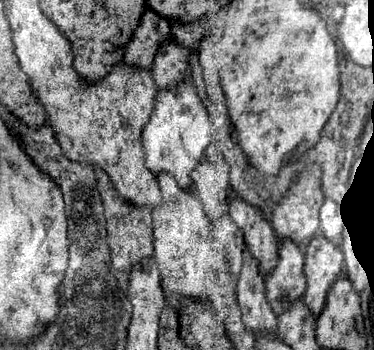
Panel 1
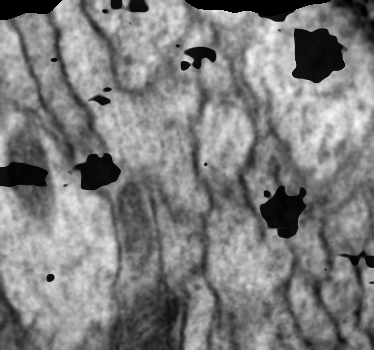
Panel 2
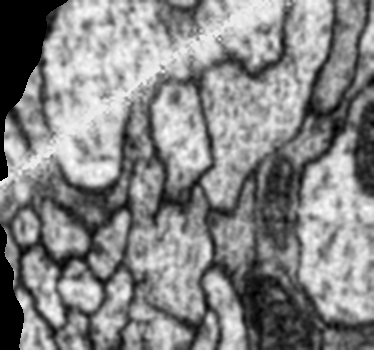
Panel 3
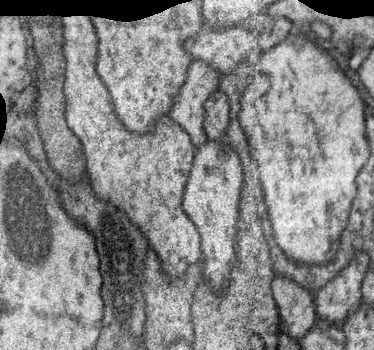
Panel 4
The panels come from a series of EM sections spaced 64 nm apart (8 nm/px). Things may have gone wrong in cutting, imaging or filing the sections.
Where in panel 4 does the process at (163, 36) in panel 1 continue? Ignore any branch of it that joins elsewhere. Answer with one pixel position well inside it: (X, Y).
(187, 112)

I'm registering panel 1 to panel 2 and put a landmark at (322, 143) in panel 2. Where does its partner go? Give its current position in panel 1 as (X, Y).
(275, 148)

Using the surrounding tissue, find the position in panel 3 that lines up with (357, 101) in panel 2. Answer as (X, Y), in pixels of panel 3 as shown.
(61, 87)

